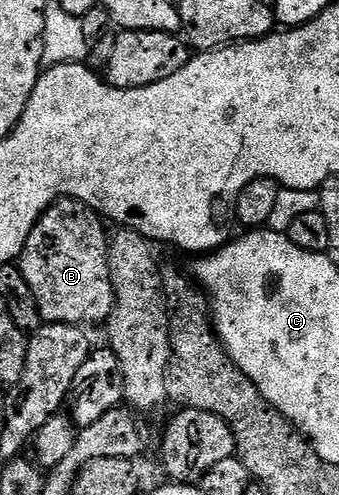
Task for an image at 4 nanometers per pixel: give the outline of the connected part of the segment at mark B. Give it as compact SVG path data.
M62 197L43 212L33 231L29 231L27 246L17 258L17 264L25 275L25 283L29 283L29 291L33 291L33 299L37 299L39 314L44 322L56 321L66 325L91 327L94 321L103 323L110 317L111 308L115 306L115 296L107 258L109 233L108 230L103 230L103 225L105 226L104 218L94 209L72 197Z

